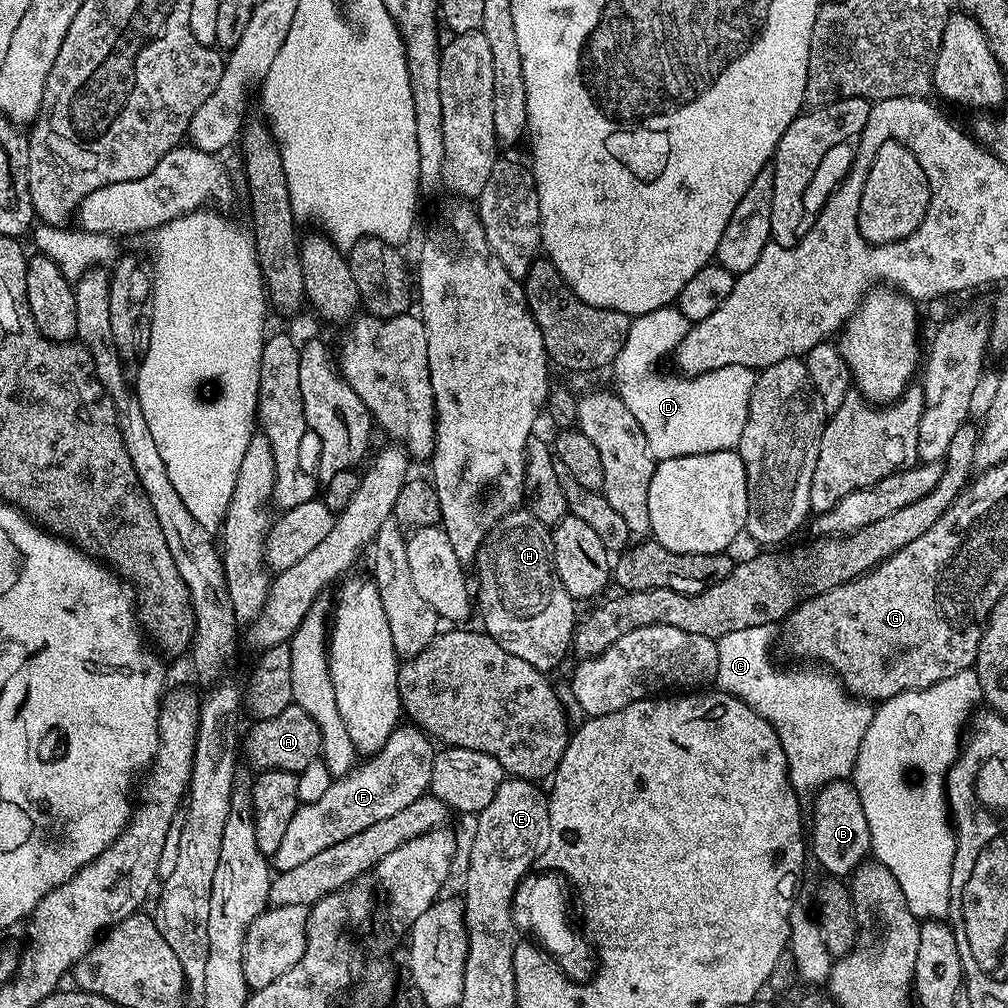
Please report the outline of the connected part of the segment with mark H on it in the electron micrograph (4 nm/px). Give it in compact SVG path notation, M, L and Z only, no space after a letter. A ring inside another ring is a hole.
M512 510L507 513L500 521L495 521L496 529L489 531L487 535L481 539L477 550L474 567L476 567L476 580L480 583L480 600L478 596L478 616L484 619L482 624L483 631L494 638L494 642L498 642L498 646L502 646L502 650L506 650L510 654L515 654L518 658L522 658L525 662L530 662L530 666L534 666L539 672L545 674L551 673L551 668L556 668L564 660L564 655L570 652L572 648L572 637L578 627L578 615L576 616L577 601L573 600L571 594L566 590L566 586L562 586L562 578L558 578L558 570L554 566L554 542L552 541L552 533L549 525L538 522L538 518L534 518L534 514L527 510Z

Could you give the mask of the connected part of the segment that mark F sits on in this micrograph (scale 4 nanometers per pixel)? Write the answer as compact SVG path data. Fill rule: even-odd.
M401 727L398 738L389 740L382 751L369 759L372 760L369 764L361 763L345 776L333 779L322 798L297 808L274 857L276 872L291 870L293 866L314 858L314 854L322 854L322 850L329 846L346 842L346 838L366 830L366 826L374 826L374 822L382 822L382 818L406 810L410 802L426 795L432 787L437 749L432 748L433 741L424 729L407 727Z

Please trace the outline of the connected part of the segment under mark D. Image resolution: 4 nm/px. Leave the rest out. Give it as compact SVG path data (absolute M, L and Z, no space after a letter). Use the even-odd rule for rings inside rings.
M671 307L659 308L658 310L650 310L650 314L642 314L633 319L632 325L630 326L630 334L626 334L626 342L622 346L622 350L618 354L614 365L614 371L616 371L615 391L622 398L622 402L626 402L626 410L630 410L630 414L634 414L634 418L638 418L638 426L642 426L642 434L646 438L648 453L652 455L653 460L657 462L669 460L670 458L682 458L683 456L706 454L707 452L727 452L735 449L742 438L742 426L746 426L748 407L750 406L750 394L754 390L757 373L746 366L726 366L725 368L719 368L718 370L707 372L701 376L683 376L680 374L675 374L676 376L659 376L659 374L656 373L656 363L658 363L663 356L668 355L669 357L674 350L674 336L672 340L672 312L673 309Z

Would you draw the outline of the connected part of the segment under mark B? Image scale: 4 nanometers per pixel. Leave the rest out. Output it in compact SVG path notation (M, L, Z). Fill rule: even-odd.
M835 780L816 793L810 820L810 856L825 868L832 878L848 878L857 866L865 863L872 850L870 826L866 826L866 813L862 810L862 798L848 780Z

